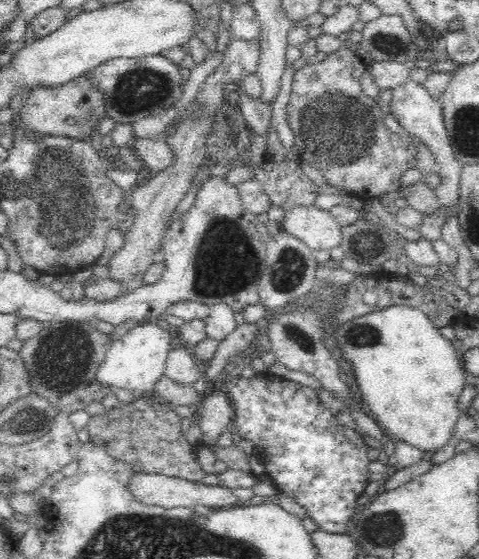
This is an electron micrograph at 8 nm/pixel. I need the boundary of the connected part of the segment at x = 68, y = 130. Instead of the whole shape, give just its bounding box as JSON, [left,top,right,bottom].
[21,73,107,141]

